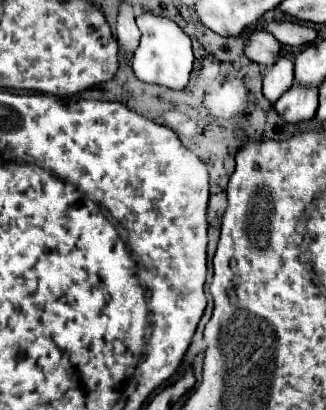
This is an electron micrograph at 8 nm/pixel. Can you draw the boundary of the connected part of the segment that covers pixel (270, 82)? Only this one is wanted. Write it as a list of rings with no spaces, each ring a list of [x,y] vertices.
[[[280,57],[272,67],[266,69],[268,73],[264,75],[264,97],[270,103],[276,103],[284,91],[288,91],[294,83],[294,63],[288,57]]]

